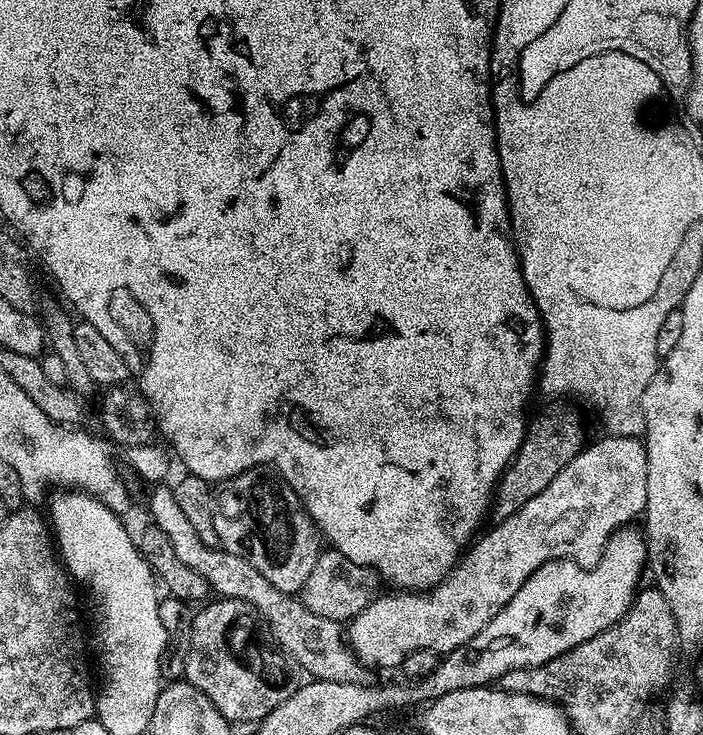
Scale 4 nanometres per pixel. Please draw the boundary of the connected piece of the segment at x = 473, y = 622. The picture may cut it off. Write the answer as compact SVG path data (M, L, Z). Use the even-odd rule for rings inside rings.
M611 434L607 435L604 439L606 440L596 440L593 444L591 441L591 443L584 447L584 449L576 455L574 462L570 462L570 466L562 466L562 470L554 477L554 482L550 482L550 486L546 486L546 490L541 490L539 494L534 494L534 498L530 498L530 502L526 502L526 506L522 506L514 514L510 514L510 518L495 521L495 523L491 525L493 528L490 529L488 533L485 531L483 535L465 551L464 555L460 557L456 567L453 568L452 571L449 572L447 578L441 580L436 587L427 590L400 590L392 594L396 596L381 596L380 594L373 598L357 616L351 619L346 628L346 640L356 659L369 669L399 669L404 663L405 656L409 656L414 650L418 650L419 648L425 648L437 654L447 654L458 646L470 642L470 638L474 638L474 634L478 634L478 630L482 630L482 626L486 626L486 622L490 622L490 618L494 618L494 614L498 614L498 610L502 610L502 606L506 606L506 602L510 602L510 598L514 598L514 594L518 594L518 590L522 590L526 578L530 578L530 574L534 574L536 570L542 566L546 566L548 562L554 562L555 560L573 560L575 564L583 568L594 567L602 558L604 547L609 538L611 538L618 529L635 521L632 519L634 519L635 516L637 519L637 517L643 513L644 507L646 506L646 450L644 449L643 439L633 438L631 436L613 436Z

